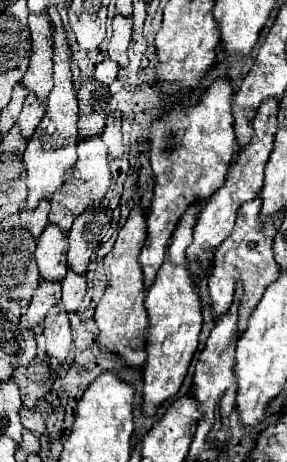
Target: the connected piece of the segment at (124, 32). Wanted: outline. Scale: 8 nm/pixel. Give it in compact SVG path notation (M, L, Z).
M114 16L112 18L112 38L110 46L130 46L130 34L132 34L132 20L124 16Z

